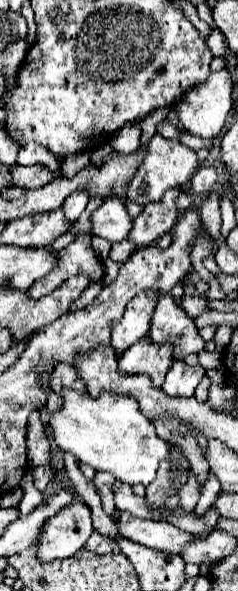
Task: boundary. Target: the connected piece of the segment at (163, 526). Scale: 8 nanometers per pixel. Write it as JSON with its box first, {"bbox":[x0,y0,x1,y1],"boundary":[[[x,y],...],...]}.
{"bbox":[118,512,194,556],"boundary":[[[120,512],[118,534],[142,546],[162,550],[168,554],[178,554],[178,556],[182,554],[182,548],[190,544],[190,540],[194,540],[194,536],[182,532],[180,528],[176,528],[166,520],[154,522],[150,518],[130,516],[128,512]]]}

